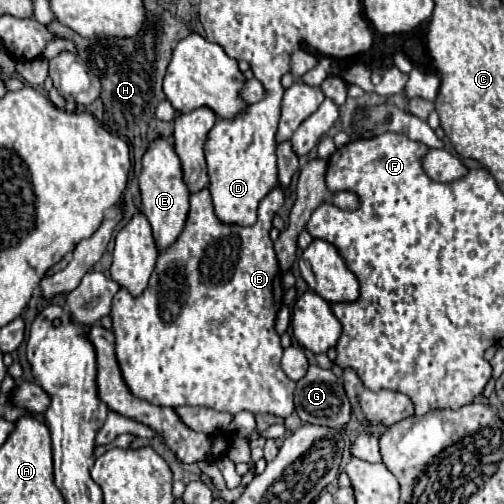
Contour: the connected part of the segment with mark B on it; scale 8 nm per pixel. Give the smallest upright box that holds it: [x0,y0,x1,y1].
[112,189,296,419]

